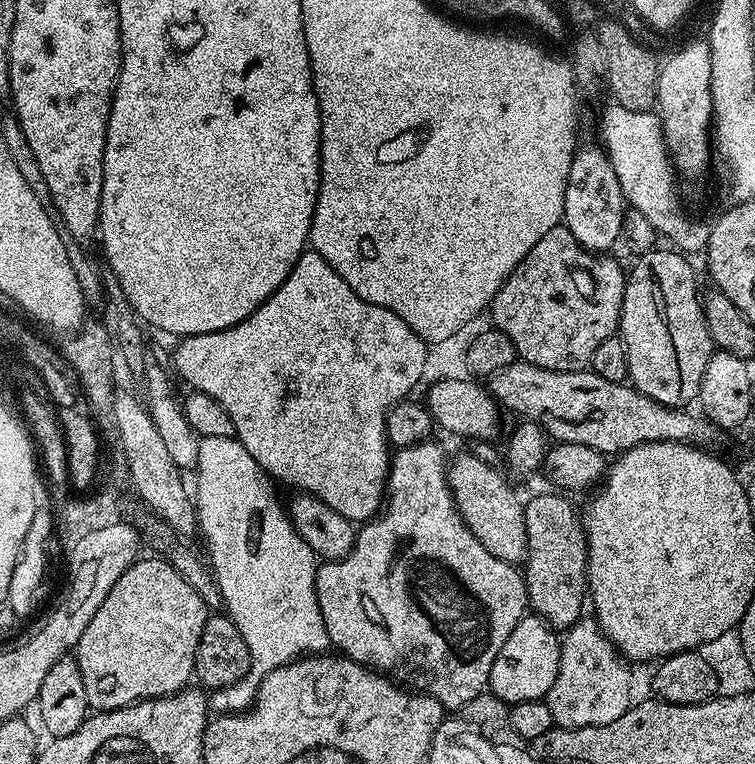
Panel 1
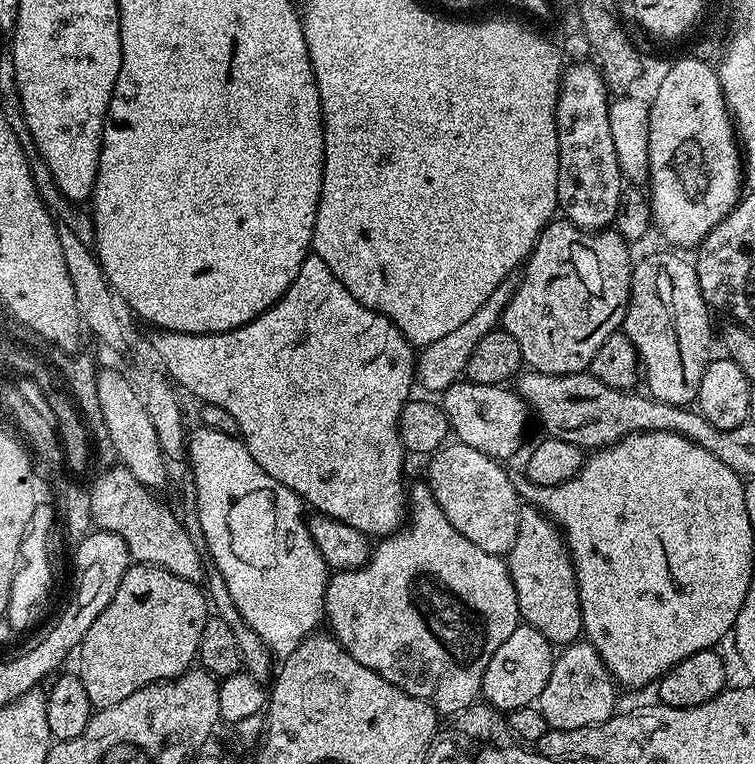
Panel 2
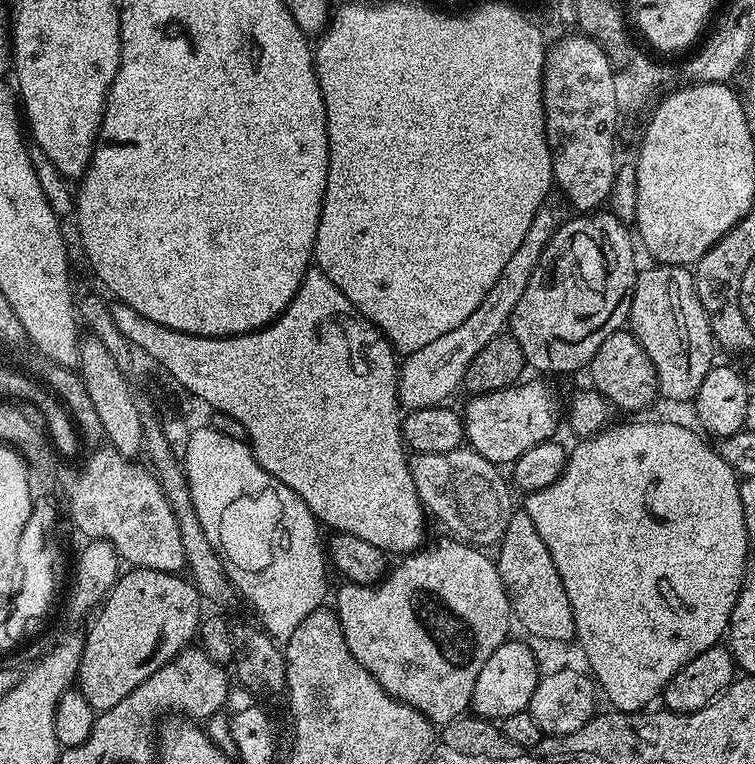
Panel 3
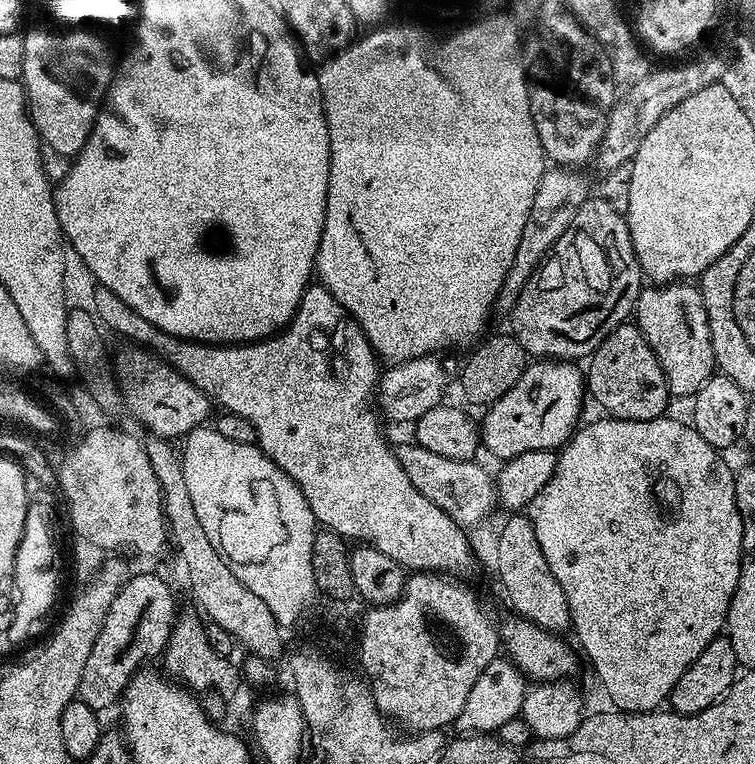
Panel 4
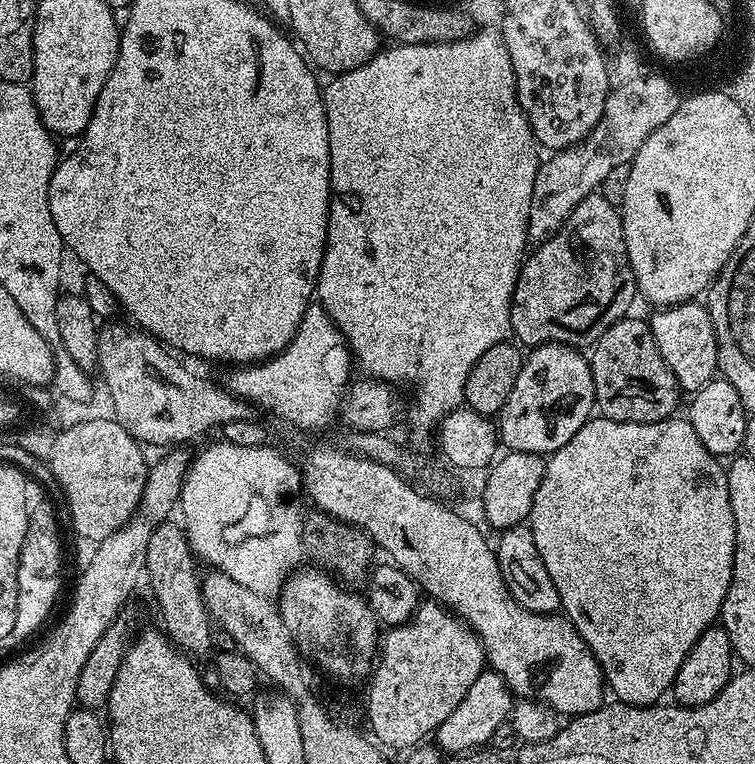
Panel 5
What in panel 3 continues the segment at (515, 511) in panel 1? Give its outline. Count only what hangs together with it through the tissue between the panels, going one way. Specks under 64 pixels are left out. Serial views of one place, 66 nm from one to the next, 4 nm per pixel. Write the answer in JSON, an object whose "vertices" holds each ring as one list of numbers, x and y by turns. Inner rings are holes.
{"vertices":[[461,446,454,451,413,453,409,459,415,492,427,513,438,518,453,537,480,548,497,545,512,517,511,485,497,465]]}

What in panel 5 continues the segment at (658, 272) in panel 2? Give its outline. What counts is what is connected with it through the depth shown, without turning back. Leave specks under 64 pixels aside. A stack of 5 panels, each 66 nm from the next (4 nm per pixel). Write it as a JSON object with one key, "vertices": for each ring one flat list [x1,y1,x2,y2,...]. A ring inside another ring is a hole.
{"vertices":[[700,302,674,304,661,307,650,316,654,342,658,346,658,354,670,366,674,378,680,383,685,393,695,394,702,386,706,386,717,375,716,331,707,307]]}

